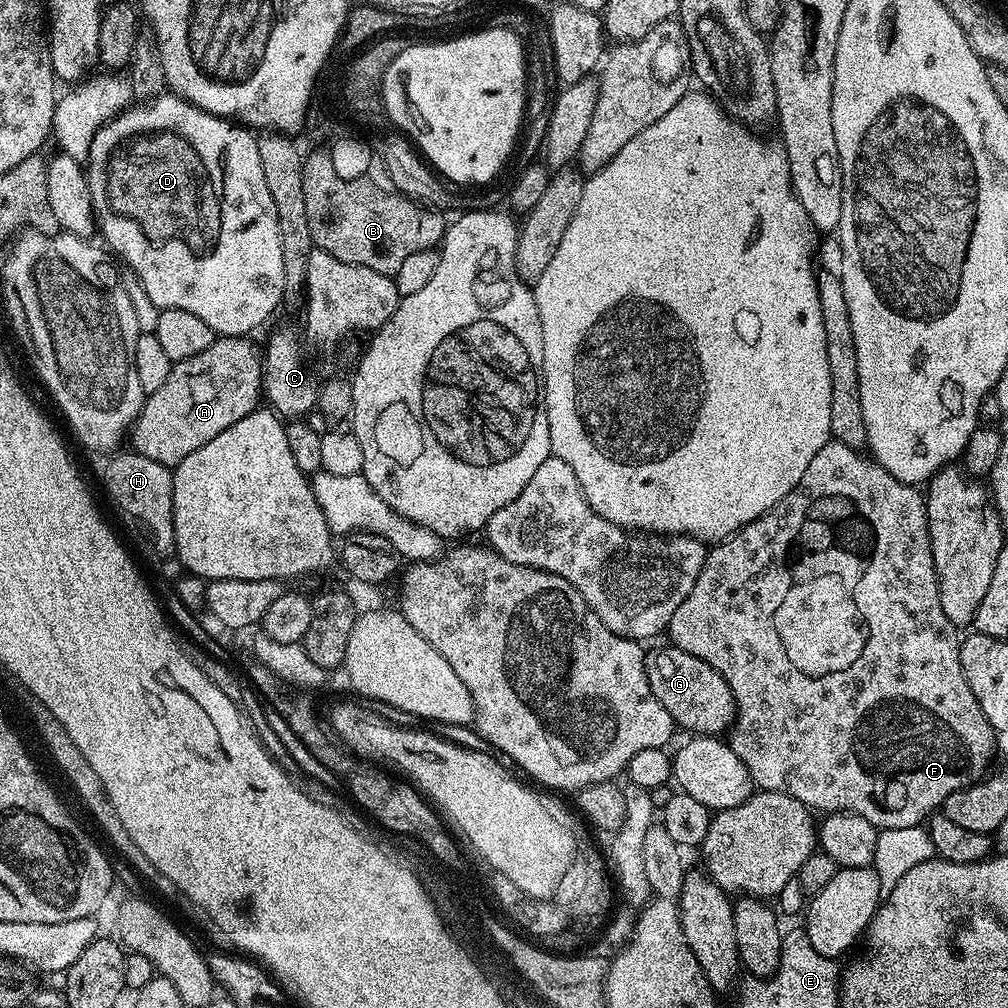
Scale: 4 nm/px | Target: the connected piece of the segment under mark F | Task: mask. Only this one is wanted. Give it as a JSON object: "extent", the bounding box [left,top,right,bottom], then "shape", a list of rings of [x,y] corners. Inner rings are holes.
{"extent":[666,438,998,830],"shape":[[[835,438],[829,440],[826,446],[822,446],[822,450],[818,450],[818,454],[814,454],[814,462],[810,462],[810,466],[806,466],[806,474],[802,478],[802,482],[785,500],[778,502],[768,513],[759,516],[757,520],[750,522],[739,532],[732,533],[728,539],[719,541],[709,551],[706,562],[702,566],[702,574],[698,574],[698,582],[694,582],[694,590],[690,590],[686,602],[682,602],[682,606],[678,606],[678,610],[674,610],[674,618],[670,618],[666,629],[667,635],[672,635],[671,643],[675,647],[681,648],[686,654],[694,654],[694,658],[702,658],[707,664],[714,666],[714,670],[718,670],[718,674],[722,674],[722,678],[726,678],[736,703],[736,718],[730,729],[730,743],[734,754],[738,754],[738,758],[742,758],[742,766],[746,766],[752,783],[757,789],[765,792],[790,794],[795,800],[805,804],[809,810],[815,810],[817,813],[820,811],[820,814],[856,812],[862,818],[866,818],[866,822],[870,822],[877,830],[923,825],[943,805],[944,800],[950,798],[950,794],[967,788],[970,784],[975,784],[989,771],[988,763],[991,762],[992,751],[996,748],[995,740],[998,740],[998,733],[992,729],[990,722],[986,722],[986,714],[982,714],[982,710],[978,706],[978,698],[974,698],[974,690],[970,690],[970,686],[966,682],[966,674],[962,674],[961,633],[956,625],[950,622],[950,618],[946,618],[946,614],[942,614],[940,587],[936,581],[936,567],[928,533],[928,506],[922,492],[920,496],[920,491],[919,487],[903,484],[901,480],[894,478],[894,474],[890,474],[883,466],[876,463],[871,455],[861,454],[857,449],[843,444],[841,440]]]}

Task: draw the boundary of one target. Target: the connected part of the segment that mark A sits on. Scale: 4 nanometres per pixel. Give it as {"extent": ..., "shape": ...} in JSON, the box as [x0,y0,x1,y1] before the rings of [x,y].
{"extent":[130,336,264,466],"shape":[[[220,336],[202,354],[175,361],[165,384],[147,393],[144,408],[130,429],[131,447],[154,462],[175,466],[198,446],[206,446],[210,438],[218,438],[226,426],[256,411],[262,400],[264,362],[261,349],[250,341],[243,336]]]}

